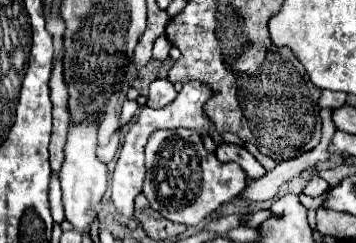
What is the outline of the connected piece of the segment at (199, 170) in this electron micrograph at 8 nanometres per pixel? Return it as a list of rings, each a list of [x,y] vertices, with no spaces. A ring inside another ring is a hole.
[[[183,128],[157,130],[147,142],[145,164],[147,164],[147,178],[143,184],[145,198],[151,202],[155,210],[159,210],[159,214],[185,226],[201,224],[221,204],[239,196],[247,184],[247,176],[251,180],[257,180],[267,172],[245,148],[223,144],[217,148],[215,154],[209,154],[199,134]],[[221,162],[235,162],[243,170],[239,170],[239,166],[235,164]]]

